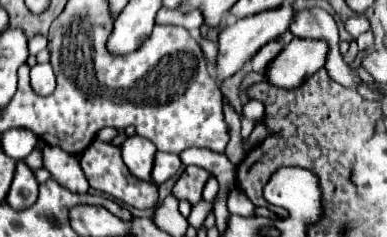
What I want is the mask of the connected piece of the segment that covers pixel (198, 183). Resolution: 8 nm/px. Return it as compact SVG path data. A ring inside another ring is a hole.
M187 166L181 174L181 178L177 180L173 194L179 196L179 200L189 200L191 204L197 204L201 200L201 192L209 178L211 178L211 174L207 170L197 168L197 166Z

